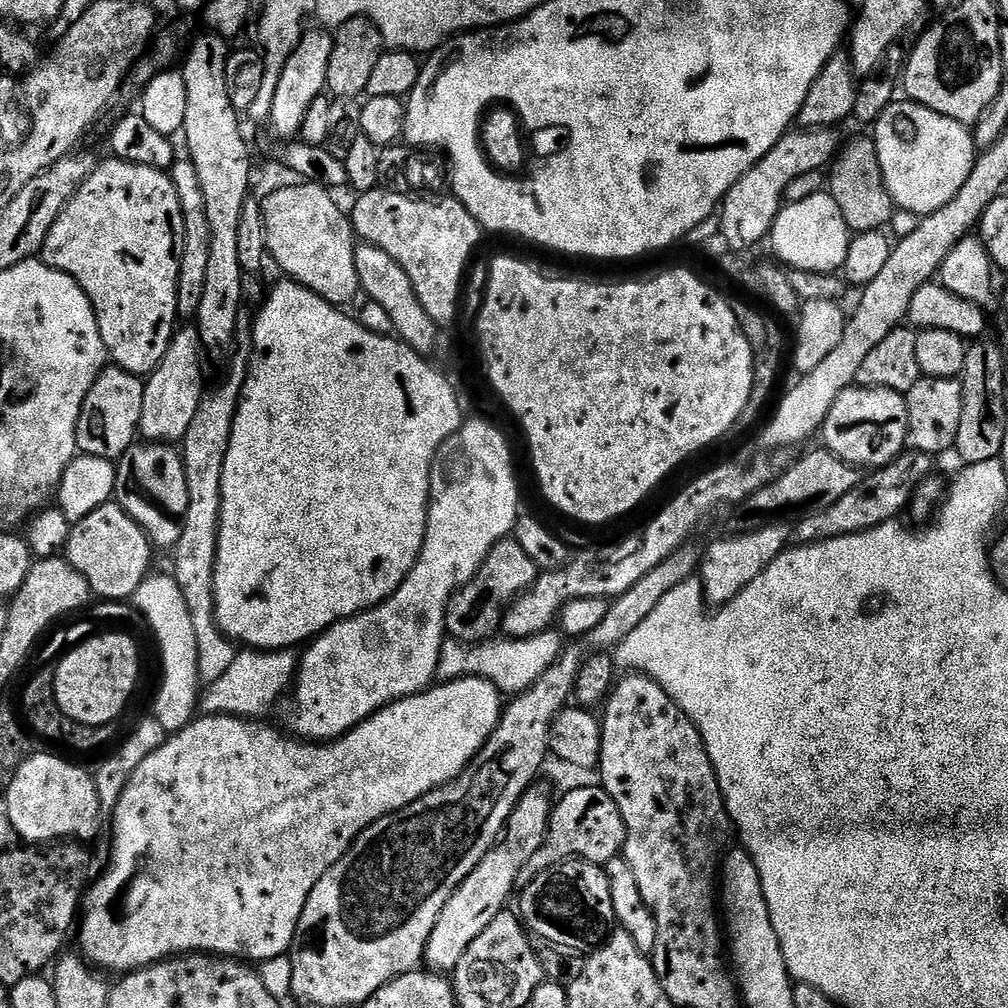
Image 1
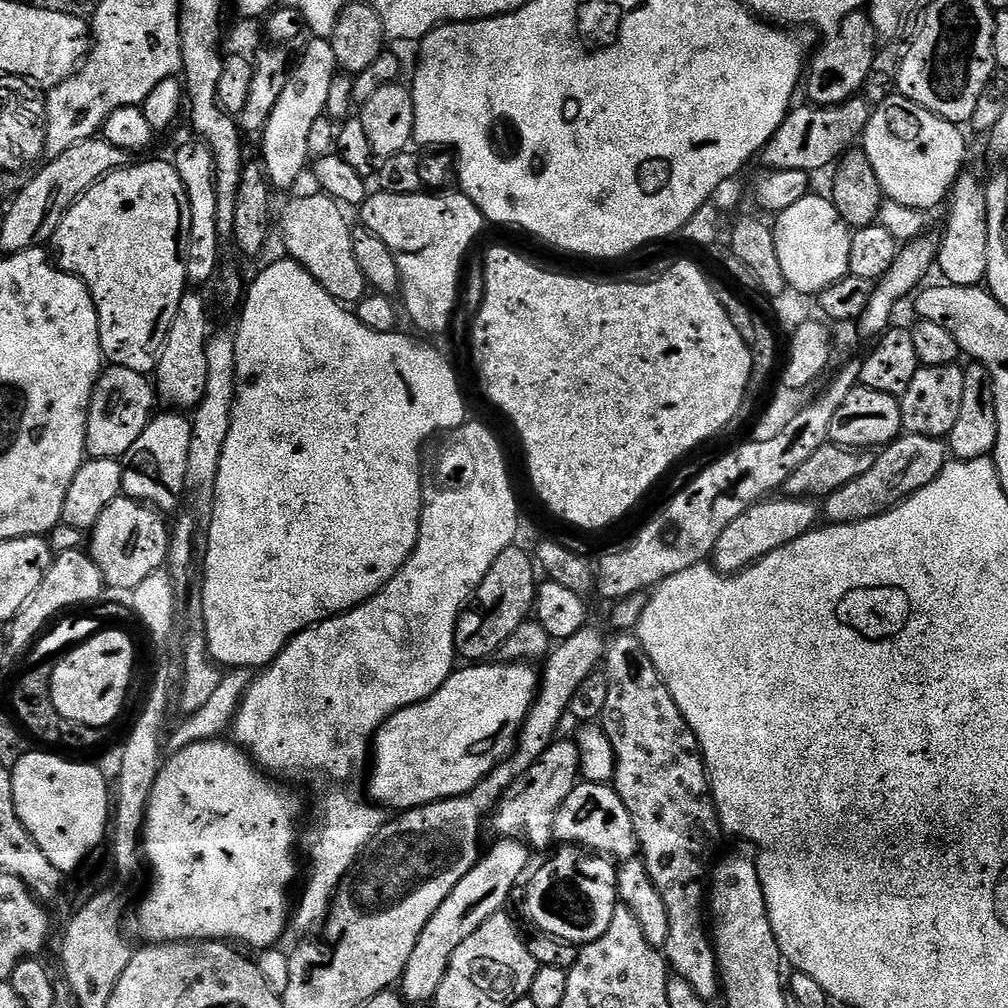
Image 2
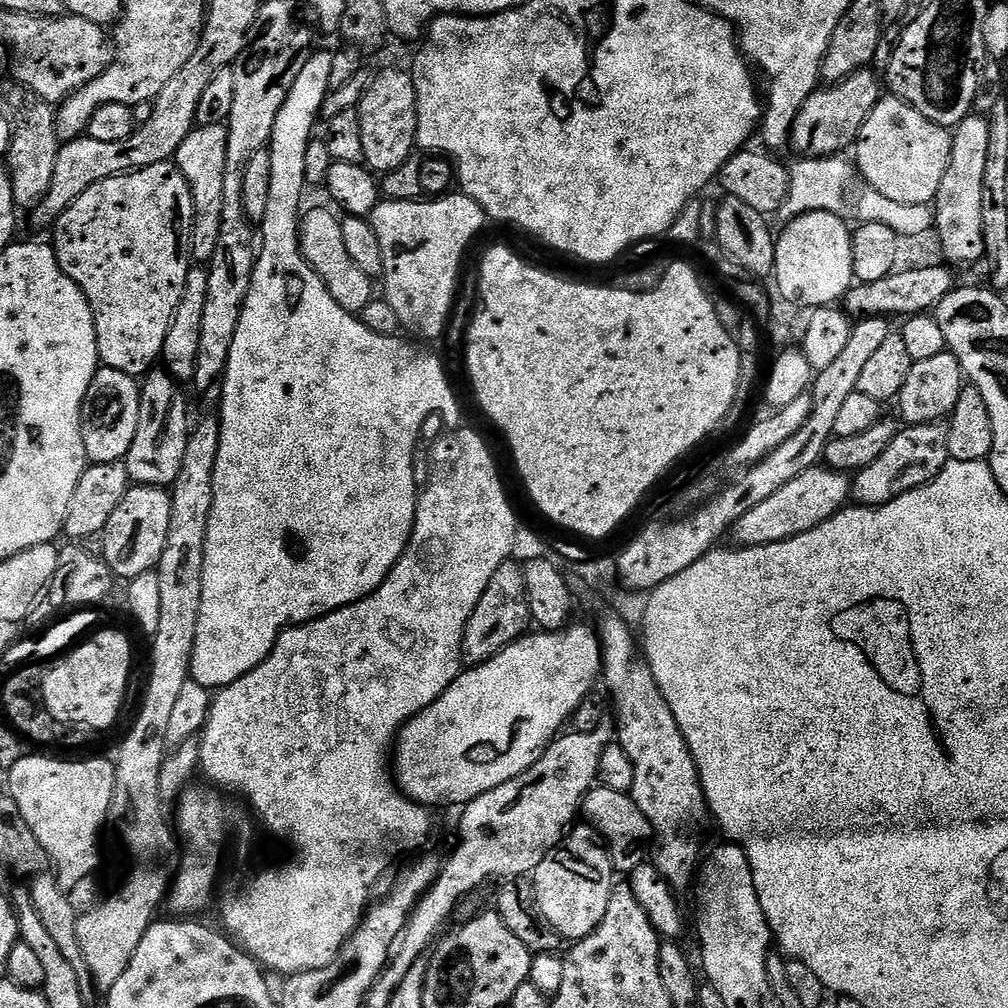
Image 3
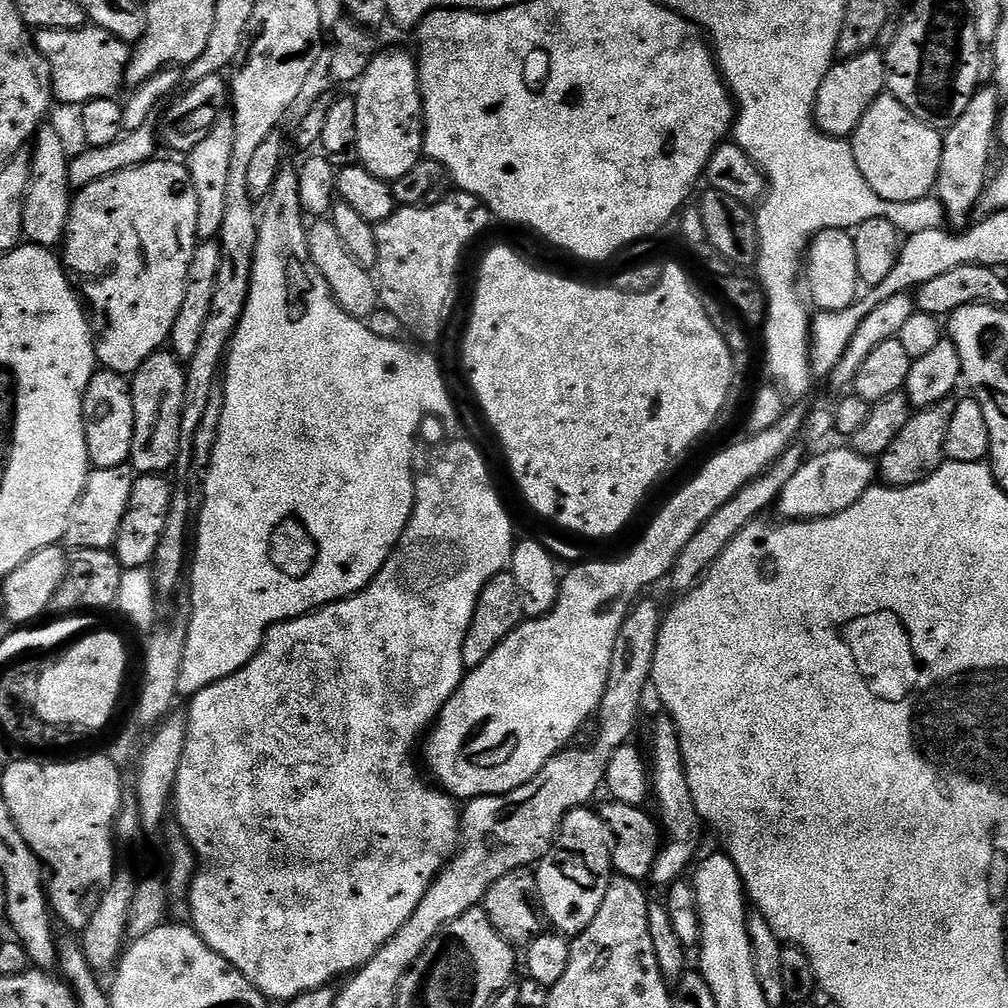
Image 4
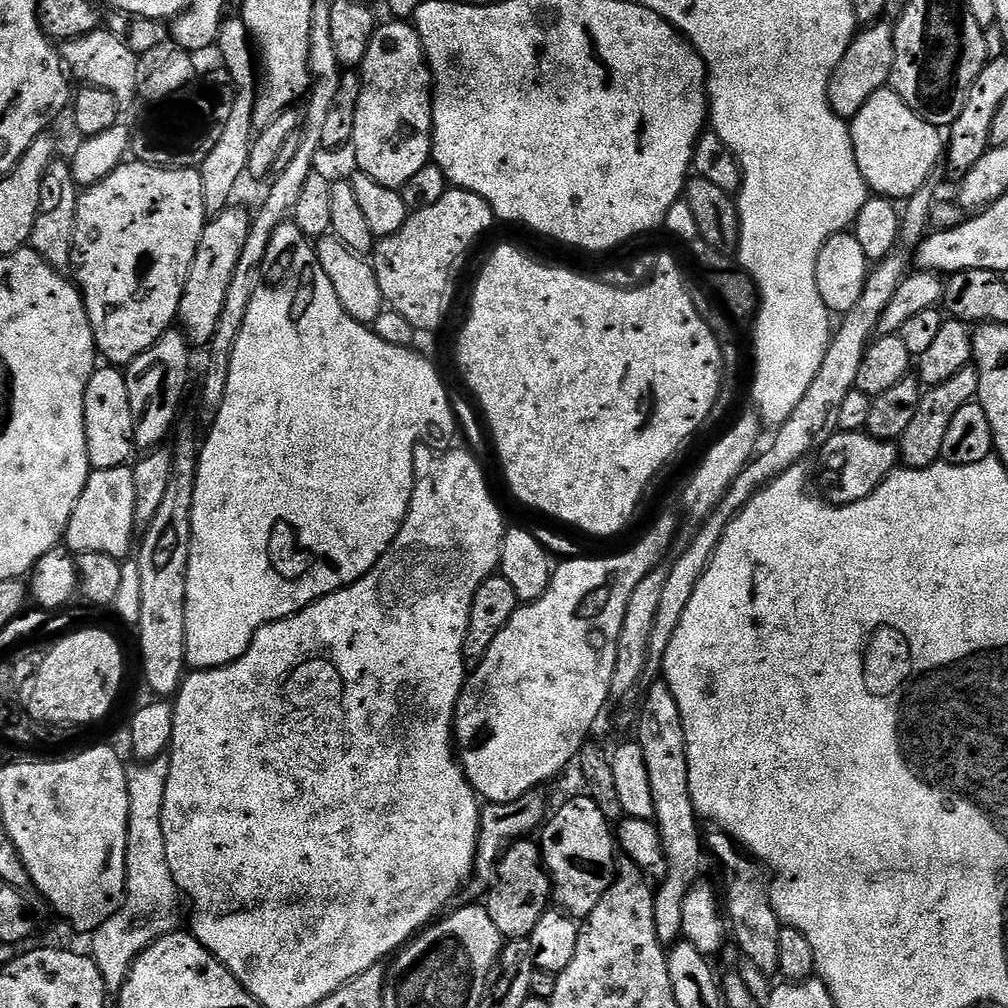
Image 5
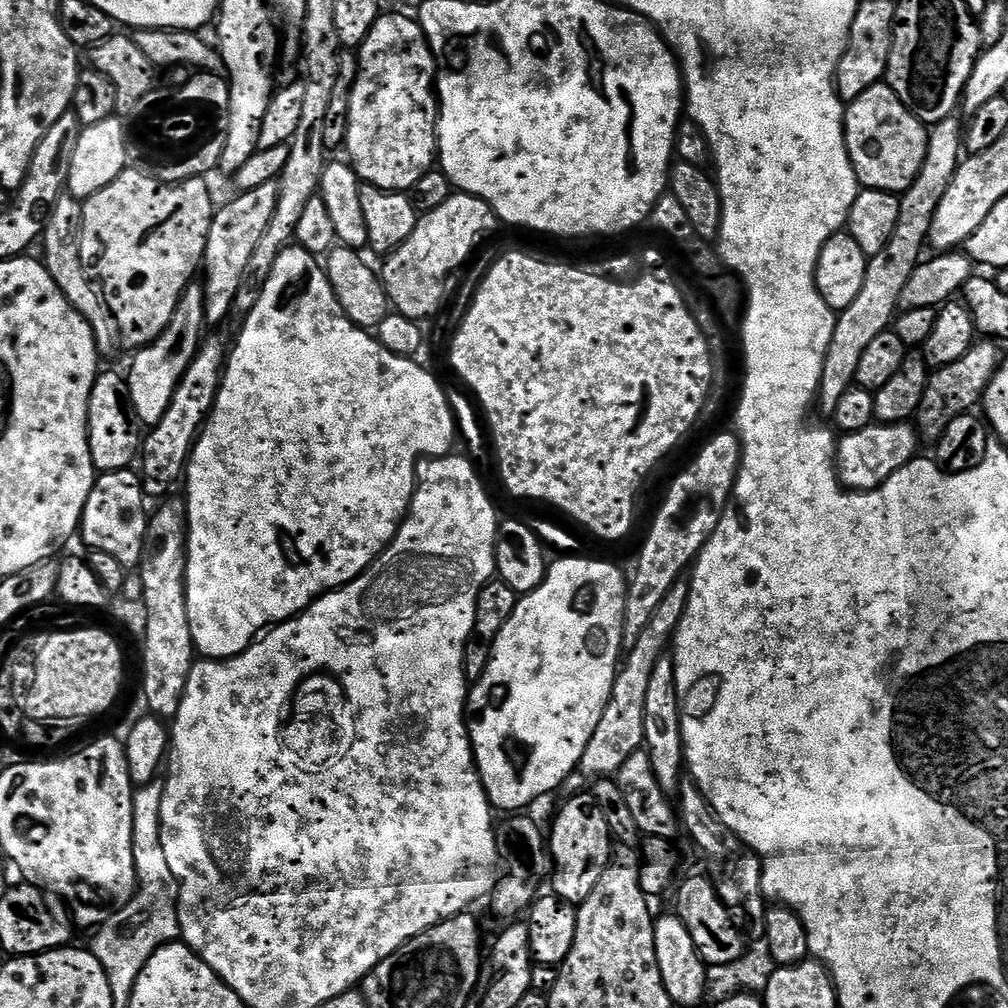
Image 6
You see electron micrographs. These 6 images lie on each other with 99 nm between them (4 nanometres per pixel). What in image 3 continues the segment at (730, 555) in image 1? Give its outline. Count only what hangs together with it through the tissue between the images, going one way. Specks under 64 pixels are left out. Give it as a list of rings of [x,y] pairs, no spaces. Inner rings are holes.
[[[817,466],[798,474],[794,482],[786,482],[782,490],[770,494],[766,502],[758,502],[754,510],[746,510],[742,518],[730,530],[730,536],[737,545],[749,548],[782,542],[786,538],[794,538],[798,534],[806,534],[814,530],[822,522],[826,522],[849,503],[852,495],[852,481],[843,472],[833,472],[827,466]]]

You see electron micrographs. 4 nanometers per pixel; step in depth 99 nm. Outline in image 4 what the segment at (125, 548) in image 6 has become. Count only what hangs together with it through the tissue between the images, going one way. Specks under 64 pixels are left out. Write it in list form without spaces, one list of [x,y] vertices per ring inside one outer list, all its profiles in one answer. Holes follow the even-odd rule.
[[[119,464],[113,468],[92,468],[88,481],[70,514],[70,522],[66,526],[63,543],[69,549],[107,548],[116,543],[118,526],[126,514],[126,506],[130,502],[134,472],[128,464]]]

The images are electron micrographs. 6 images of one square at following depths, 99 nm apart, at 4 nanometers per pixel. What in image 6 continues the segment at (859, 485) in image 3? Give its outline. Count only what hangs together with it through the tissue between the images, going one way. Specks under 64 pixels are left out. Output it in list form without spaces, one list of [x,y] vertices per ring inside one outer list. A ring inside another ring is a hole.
[[[981,339],[973,344],[969,352],[962,354],[958,362],[950,362],[950,366],[942,366],[929,375],[926,394],[922,394],[922,406],[918,406],[914,417],[914,427],[921,441],[940,440],[942,434],[946,434],[946,426],[950,426],[954,418],[969,415],[975,409],[972,407],[983,401],[984,392],[1002,363],[998,345],[995,339]]]

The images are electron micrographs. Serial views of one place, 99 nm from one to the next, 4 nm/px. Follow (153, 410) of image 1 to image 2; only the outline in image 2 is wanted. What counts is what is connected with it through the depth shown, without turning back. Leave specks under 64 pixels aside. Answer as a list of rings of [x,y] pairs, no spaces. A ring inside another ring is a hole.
[[[185,291],[182,302],[178,302],[178,314],[174,314],[174,322],[170,322],[168,337],[164,343],[164,348],[160,351],[160,361],[156,363],[154,373],[154,388],[159,399],[164,400],[169,409],[172,410],[192,410],[197,404],[202,402],[202,394],[206,394],[206,346],[210,335],[208,328],[208,308],[204,305],[204,300],[199,296],[199,291]]]

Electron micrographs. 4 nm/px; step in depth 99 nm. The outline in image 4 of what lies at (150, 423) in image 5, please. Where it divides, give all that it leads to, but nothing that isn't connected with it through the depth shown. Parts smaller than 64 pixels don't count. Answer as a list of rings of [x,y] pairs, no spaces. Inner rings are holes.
[[[161,350],[154,353],[150,358],[146,358],[146,362],[142,362],[142,366],[138,366],[138,370],[132,373],[130,377],[130,387],[132,390],[132,401],[134,402],[134,438],[132,439],[132,454],[130,464],[137,473],[140,474],[164,474],[173,467],[176,463],[176,455],[180,453],[180,427],[182,426],[182,398],[186,394],[186,378],[184,373],[185,365],[182,363],[179,356],[171,350]]]

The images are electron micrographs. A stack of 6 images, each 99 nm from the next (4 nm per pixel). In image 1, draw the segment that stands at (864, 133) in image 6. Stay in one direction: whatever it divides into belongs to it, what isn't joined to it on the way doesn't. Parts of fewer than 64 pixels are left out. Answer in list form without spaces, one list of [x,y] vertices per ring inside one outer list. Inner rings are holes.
[[[904,98],[891,103],[874,123],[874,139],[885,185],[897,209],[912,212],[917,218],[942,210],[950,198],[962,190],[970,170],[974,170],[978,149],[973,133],[921,104]]]

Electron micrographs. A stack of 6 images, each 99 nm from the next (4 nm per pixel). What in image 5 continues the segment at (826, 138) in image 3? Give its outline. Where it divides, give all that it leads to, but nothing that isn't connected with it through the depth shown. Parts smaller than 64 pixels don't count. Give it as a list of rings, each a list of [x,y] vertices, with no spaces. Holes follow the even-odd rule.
[[[877,22],[857,31],[855,40],[842,54],[842,62],[834,70],[828,83],[828,101],[838,118],[851,121],[870,102],[878,90],[889,87],[894,66],[894,28],[891,23]]]

